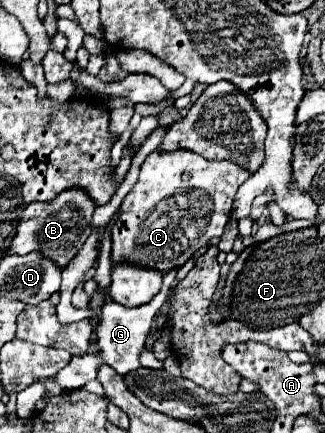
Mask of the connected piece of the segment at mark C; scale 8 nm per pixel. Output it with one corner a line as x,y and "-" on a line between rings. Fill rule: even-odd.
188,149
152,151
142,163
136,185
122,201
120,219
112,227
112,261
118,261
118,257
130,257
130,261
138,261
138,265
150,265
150,269
158,271
170,271
184,265
186,259
208,245
212,237
222,235
224,225
230,219
232,197
238,185
242,185
250,175
252,173
248,169
242,169
230,161
206,161
202,155

